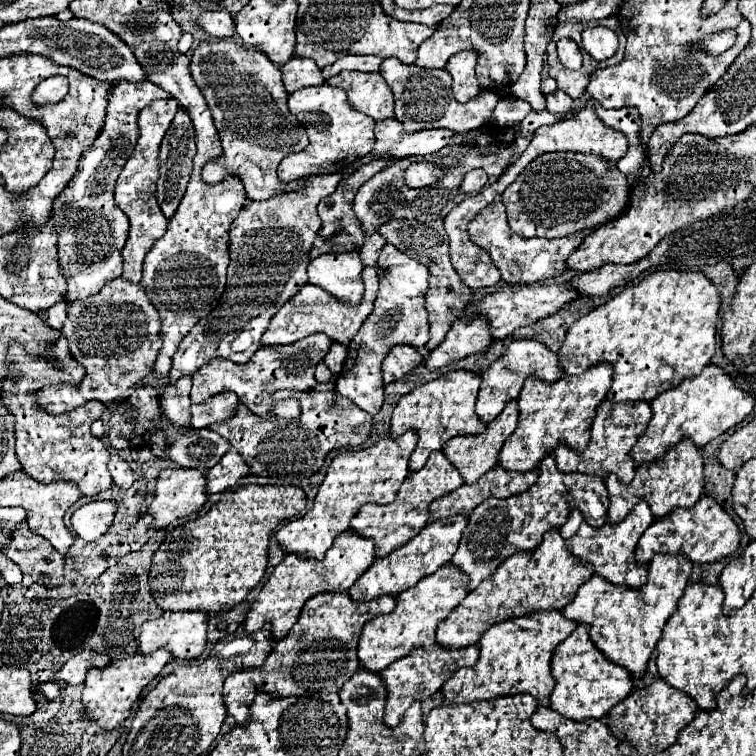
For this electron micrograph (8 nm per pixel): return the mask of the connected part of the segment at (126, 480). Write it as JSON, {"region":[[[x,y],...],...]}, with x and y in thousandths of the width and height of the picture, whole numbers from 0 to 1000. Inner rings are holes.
{"region":[[[147,602],[144,623],[147,623],[147,631],[149,631],[152,642],[160,644],[160,647],[171,647],[179,639],[179,626],[176,626],[173,615],[155,602]]]}

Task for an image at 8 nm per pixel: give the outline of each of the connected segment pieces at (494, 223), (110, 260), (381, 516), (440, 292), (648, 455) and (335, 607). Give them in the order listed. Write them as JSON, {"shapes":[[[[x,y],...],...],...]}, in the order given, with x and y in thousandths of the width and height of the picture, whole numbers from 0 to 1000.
{"shapes":[[[[657,261],[657,266],[647,269],[642,276],[636,276],[636,282],[631,282],[626,287],[626,292],[618,300],[620,316],[634,324],[639,332],[647,335],[652,351],[663,358],[663,369],[673,377],[700,377],[700,374],[713,374],[729,366],[739,366],[742,361],[747,361],[750,353],[750,343],[753,337],[769,327],[769,321],[774,319],[776,311],[782,311],[787,303],[771,303],[766,308],[758,308],[753,313],[739,313],[739,316],[721,316],[721,313],[708,313],[708,316],[692,316],[684,313],[668,290],[668,271],[663,266],[663,261]]],[[[200,107],[152,110],[142,126],[144,136],[139,165],[128,179],[128,187],[118,197],[112,197],[102,218],[102,229],[73,261],[67,287],[70,292],[75,292],[78,345],[91,377],[86,390],[91,401],[120,393],[123,388],[134,385],[134,377],[139,377],[139,372],[147,372],[149,366],[157,366],[163,361],[160,332],[171,313],[171,290],[152,271],[152,242],[160,224],[165,221],[165,213],[171,210],[171,205],[176,205],[181,189],[184,147],[197,139],[197,134],[216,128],[224,128],[224,123]]],[[[573,597],[567,602],[565,615],[552,623],[544,626],[538,631],[538,636],[530,642],[525,660],[515,668],[480,668],[478,676],[472,679],[472,684],[467,684],[462,700],[475,708],[475,710],[485,710],[496,716],[496,731],[499,737],[512,737],[517,729],[522,729],[525,724],[536,721],[538,716],[544,716],[544,710],[549,710],[567,687],[567,665],[578,657],[586,657],[602,647],[607,647],[612,642],[612,631],[604,626],[604,620],[599,620],[591,610],[591,604],[583,597]]],[[[552,290],[546,292],[515,292],[504,300],[504,311],[512,316],[512,321],[522,324],[530,335],[552,343],[554,348],[560,348],[567,356],[567,382],[562,390],[562,409],[567,414],[567,427],[570,427],[570,448],[565,451],[562,462],[573,464],[578,462],[594,433],[599,430],[602,422],[607,422],[610,409],[615,409],[623,398],[626,398],[626,382],[620,382],[607,364],[602,361],[597,345],[594,345],[594,319],[591,319],[591,308],[586,303],[586,290],[570,292],[570,295],[557,295]]],[[[935,483],[927,496],[917,499],[914,504],[903,504],[896,515],[885,515],[885,520],[874,520],[874,525],[866,525],[858,536],[864,552],[853,567],[853,575],[840,586],[832,599],[840,610],[840,618],[874,607],[903,581],[914,581],[925,594],[933,591],[946,578],[980,560],[996,544],[999,528],[991,520],[975,515],[967,499],[959,496],[951,485]]],[[[427,784],[411,790],[396,813],[396,821],[388,827],[382,840],[374,843],[374,848],[364,851],[348,882],[316,888],[298,898],[295,927],[300,946],[308,948],[311,959],[324,959],[337,917],[353,917],[372,925],[403,917],[448,914],[475,885],[472,848],[480,827],[499,813],[517,811],[520,806],[522,792],[515,787],[496,795],[464,795],[456,784]]]]}

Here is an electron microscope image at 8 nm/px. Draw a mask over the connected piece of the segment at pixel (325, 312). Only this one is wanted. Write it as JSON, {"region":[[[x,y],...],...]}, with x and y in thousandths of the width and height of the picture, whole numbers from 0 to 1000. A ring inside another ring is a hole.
{"region":[[[483,353],[480,356],[480,374],[483,374],[483,393],[478,398],[478,403],[472,406],[462,406],[462,403],[451,403],[448,398],[443,398],[440,393],[435,393],[435,388],[430,388],[425,380],[417,377],[403,377],[390,393],[385,393],[361,419],[361,425],[356,427],[353,438],[345,446],[345,456],[348,459],[361,459],[361,456],[385,456],[406,443],[414,440],[430,440],[435,443],[440,451],[459,456],[467,443],[475,438],[475,433],[480,430],[480,425],[488,419],[488,414],[493,411],[493,401],[501,385],[501,369],[499,369],[499,356],[496,353]]]}

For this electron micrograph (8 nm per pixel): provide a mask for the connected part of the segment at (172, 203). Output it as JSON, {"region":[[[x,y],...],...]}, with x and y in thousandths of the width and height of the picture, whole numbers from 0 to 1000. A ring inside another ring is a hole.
{"region":[[[242,144],[231,152],[224,173],[216,181],[213,189],[213,200],[210,200],[210,239],[208,239],[208,266],[210,274],[216,279],[216,284],[221,290],[226,290],[242,263],[245,247],[250,242],[250,231],[253,231],[253,218],[255,218],[255,208],[258,208],[258,171],[253,163],[253,155],[242,149]]]}

